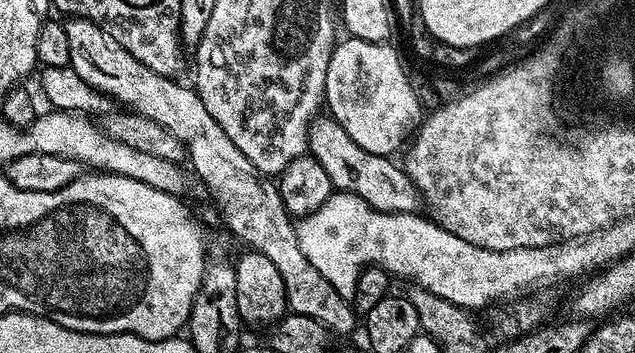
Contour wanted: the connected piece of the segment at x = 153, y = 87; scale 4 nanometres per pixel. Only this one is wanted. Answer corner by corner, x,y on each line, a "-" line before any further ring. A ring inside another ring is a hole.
69,18
64,23
64,28
66,38
70,40
70,66
74,73
82,77
87,85
108,95
117,104
125,103
128,106
125,108
129,112
162,125
162,129
166,129
174,137
178,137
178,141
184,143
187,162
189,164
192,162
197,175
216,197
216,203
220,206
220,215
224,218
229,233
234,238
241,239
245,243
243,245
245,248
262,253
262,257
269,259
278,268
282,285
286,285
288,311
293,315
314,317
314,321
318,321
327,327
329,332
335,334
337,331
340,335
348,335
355,327
357,330
358,315
353,304
342,298
338,289
334,289
334,285
330,285
330,281
326,281
326,277
322,277
322,273
318,273
318,269
314,269
314,265
306,261
306,253
302,253
302,245
298,245
296,223
284,207
279,186
272,184
271,187
268,184
271,182
265,181
260,172
254,169
254,165
250,165
250,160
242,154
242,149
238,149
238,145
234,145
234,141
230,141
226,133
222,133
222,127
218,125
218,121
214,121
214,117
210,117
210,112
206,110
206,105
202,105
195,89
191,86
183,87
182,84
176,83
180,81
175,78
154,73
154,69
146,69
142,61
138,61
129,51
122,49
122,45
118,45
114,37
107,35
98,24
89,19

